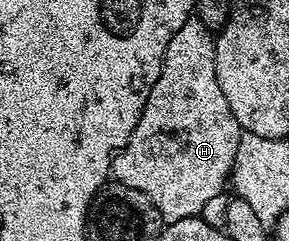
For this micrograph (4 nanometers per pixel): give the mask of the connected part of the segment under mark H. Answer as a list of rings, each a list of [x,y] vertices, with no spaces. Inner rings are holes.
[[[191,18],[179,26],[175,38],[171,38],[167,46],[161,73],[155,86],[151,86],[147,106],[143,106],[139,122],[135,130],[131,130],[131,138],[113,158],[112,179],[123,186],[131,186],[131,190],[139,190],[139,194],[147,194],[147,198],[155,202],[155,210],[159,210],[165,224],[200,216],[203,206],[207,206],[211,198],[222,195],[230,183],[242,131],[235,114],[231,114],[231,106],[227,106],[227,97],[215,74],[214,33],[202,20]]]

